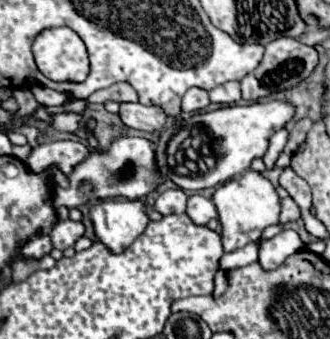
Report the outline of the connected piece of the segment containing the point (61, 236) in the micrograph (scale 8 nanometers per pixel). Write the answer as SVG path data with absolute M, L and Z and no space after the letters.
M58 221L52 229L52 243L56 249L66 251L70 247L74 247L74 243L84 235L84 225L78 221Z

